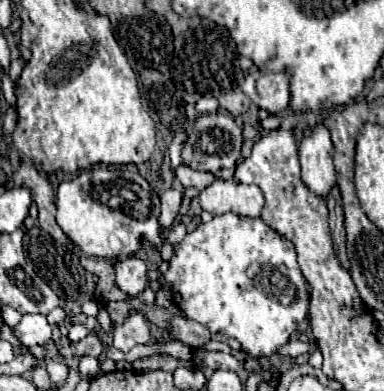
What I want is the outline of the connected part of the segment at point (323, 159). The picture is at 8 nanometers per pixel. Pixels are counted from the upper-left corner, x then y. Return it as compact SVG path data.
M317 122L299 144L299 160L303 168L305 186L317 192L319 196L327 196L327 192L335 184L335 168L331 154L333 154L331 134L325 124Z

